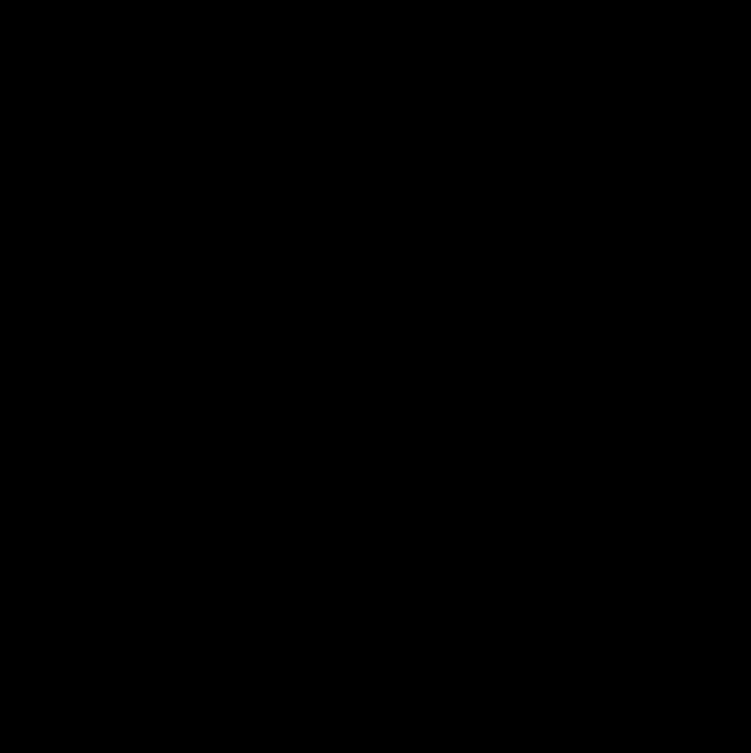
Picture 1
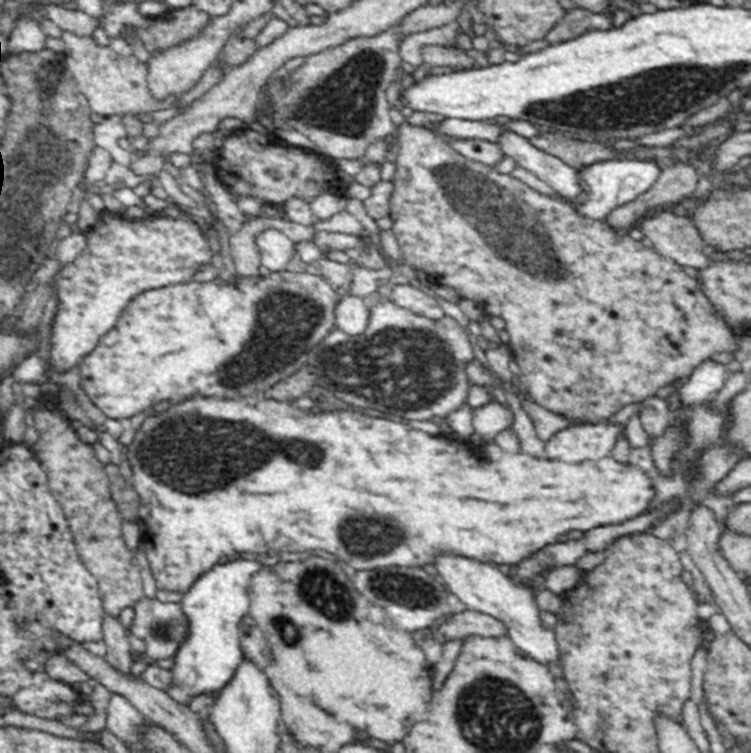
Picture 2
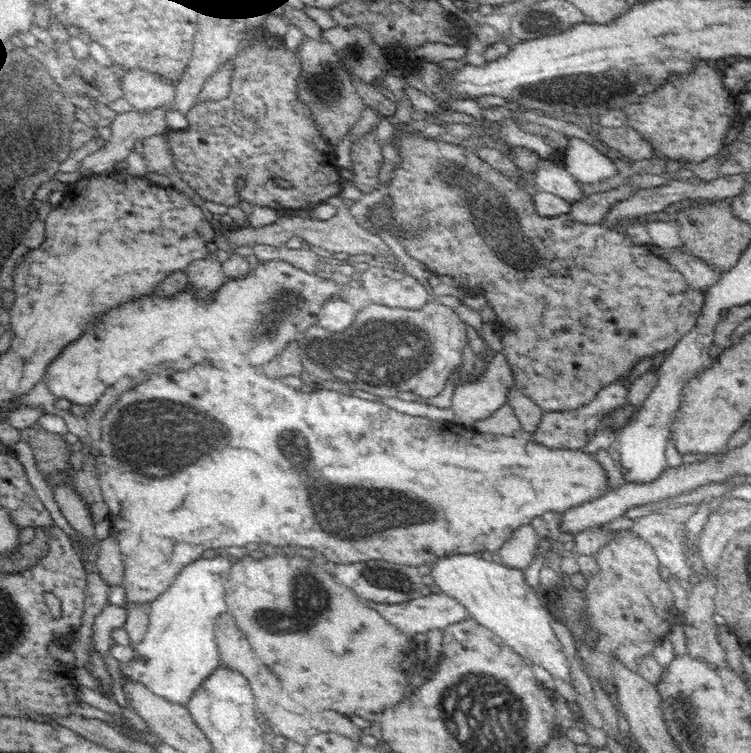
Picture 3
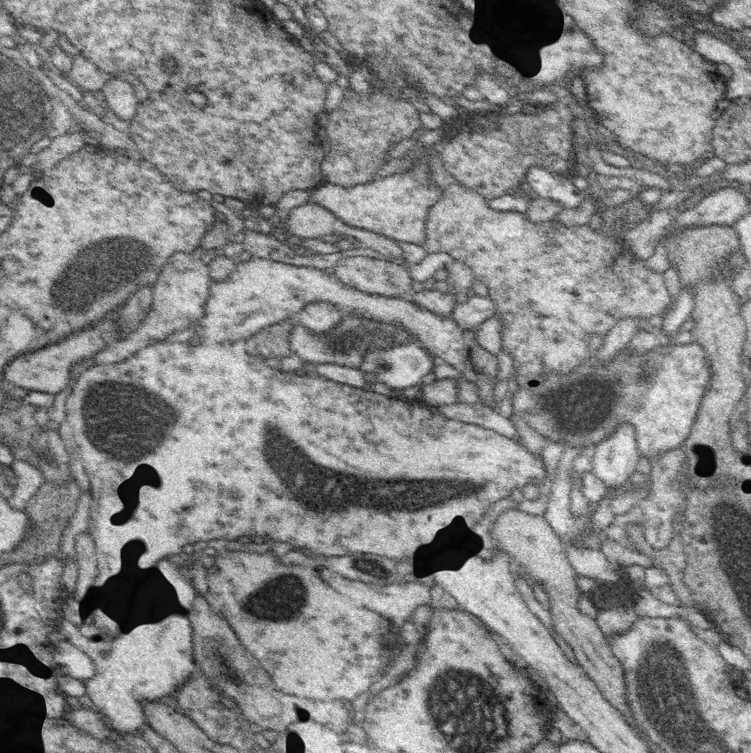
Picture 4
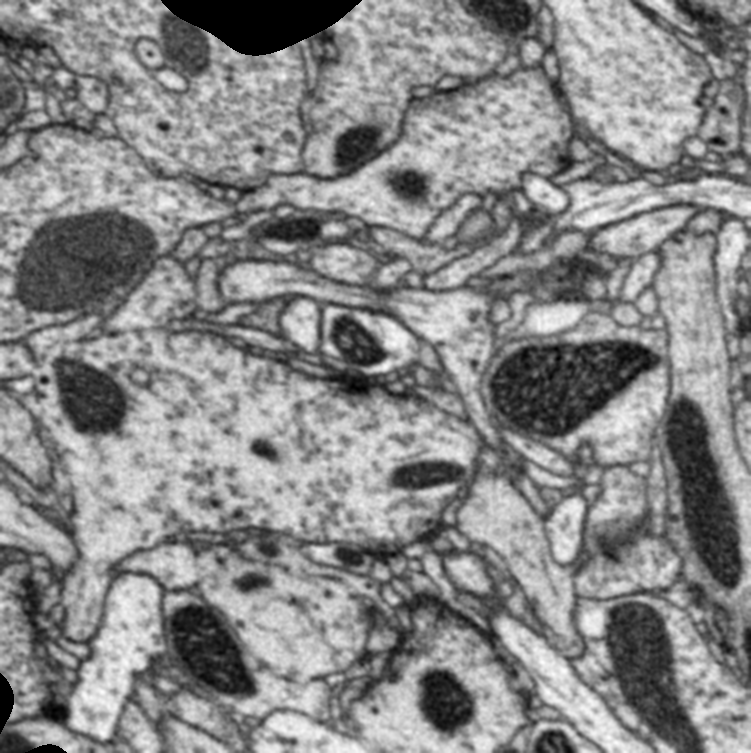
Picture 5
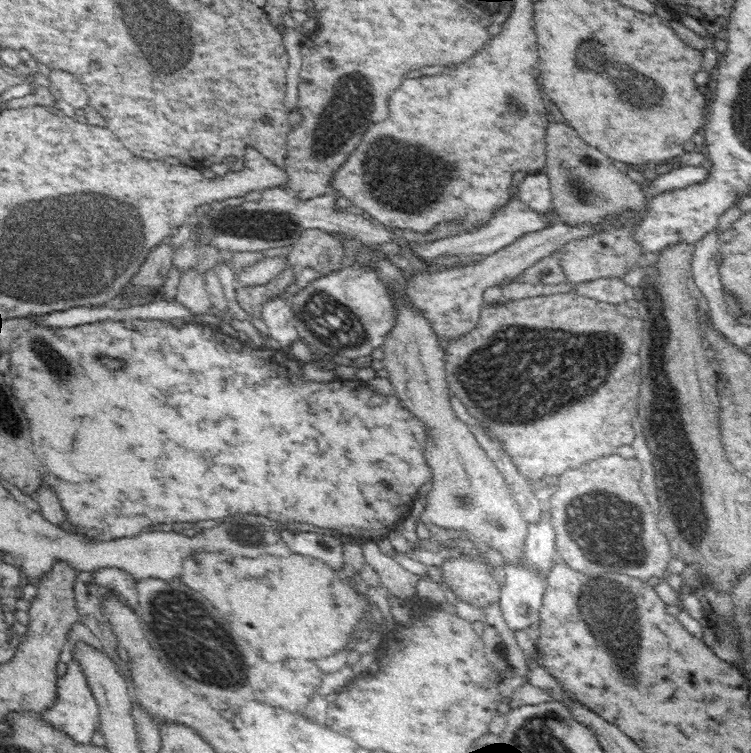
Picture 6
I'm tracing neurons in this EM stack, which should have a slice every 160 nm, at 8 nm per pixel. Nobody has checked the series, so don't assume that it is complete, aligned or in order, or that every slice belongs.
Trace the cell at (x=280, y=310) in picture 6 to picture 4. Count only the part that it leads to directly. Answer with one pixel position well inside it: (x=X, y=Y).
(x=320, y=317)

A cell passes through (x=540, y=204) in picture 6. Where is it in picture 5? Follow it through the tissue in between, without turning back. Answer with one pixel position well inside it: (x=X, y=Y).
(x=552, y=196)

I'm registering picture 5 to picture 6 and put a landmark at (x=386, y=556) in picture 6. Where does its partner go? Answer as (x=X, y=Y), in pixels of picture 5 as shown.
(x=386, y=556)

